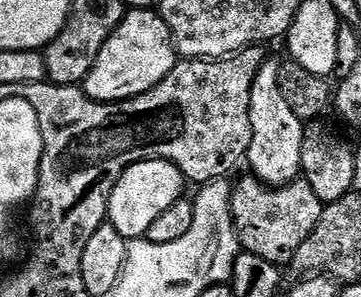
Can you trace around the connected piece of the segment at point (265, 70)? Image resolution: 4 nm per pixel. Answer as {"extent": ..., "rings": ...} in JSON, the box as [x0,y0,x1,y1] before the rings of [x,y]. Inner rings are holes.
{"extent":[245,61,305,187],"rings":[[[264,61],[257,77],[253,81],[251,100],[249,101],[249,121],[253,121],[253,141],[247,150],[245,160],[250,174],[268,187],[283,187],[294,183],[302,172],[302,141],[305,128],[304,120],[289,109],[285,97],[281,97],[279,63]]]}

